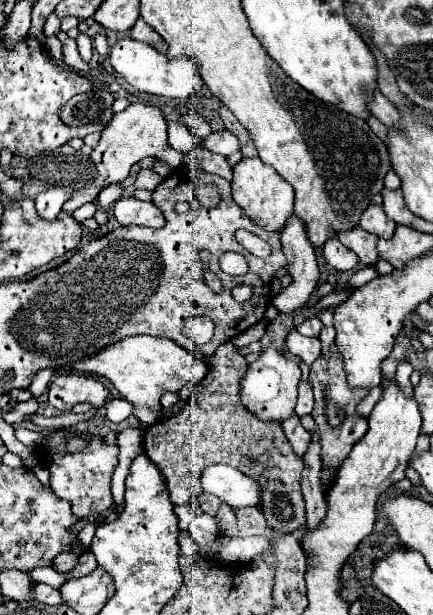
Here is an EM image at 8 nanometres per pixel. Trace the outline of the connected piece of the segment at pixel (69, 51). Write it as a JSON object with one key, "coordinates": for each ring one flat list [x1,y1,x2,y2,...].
{"coordinates":[[67,39,63,43,62,51,64,54,64,62,70,67,89,73,91,71,88,64,80,59,77,50,77,44,74,39]]}

